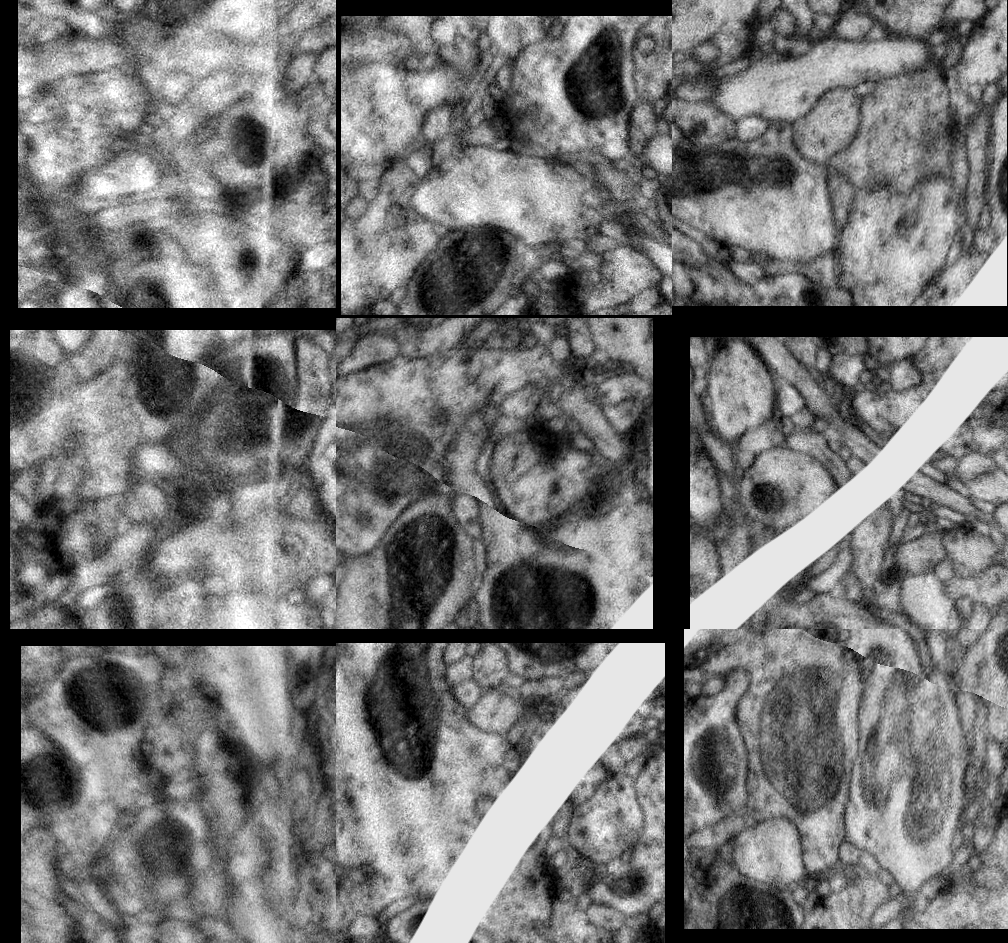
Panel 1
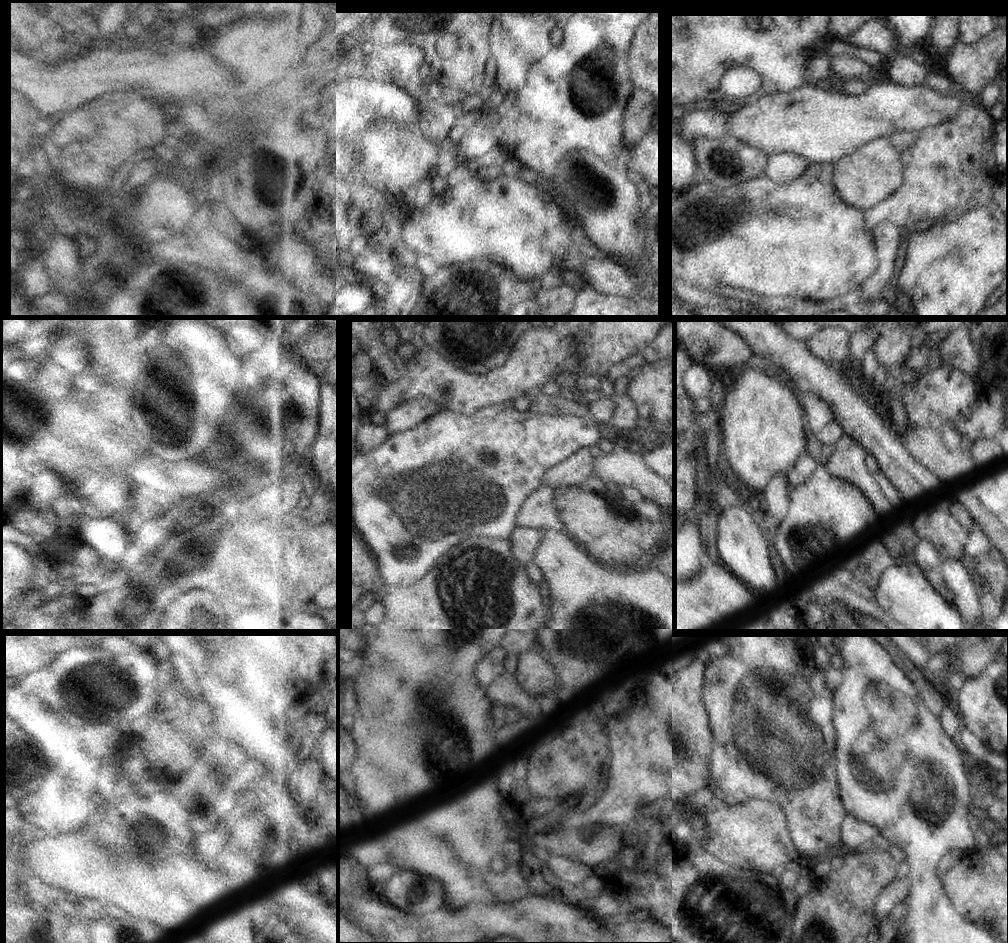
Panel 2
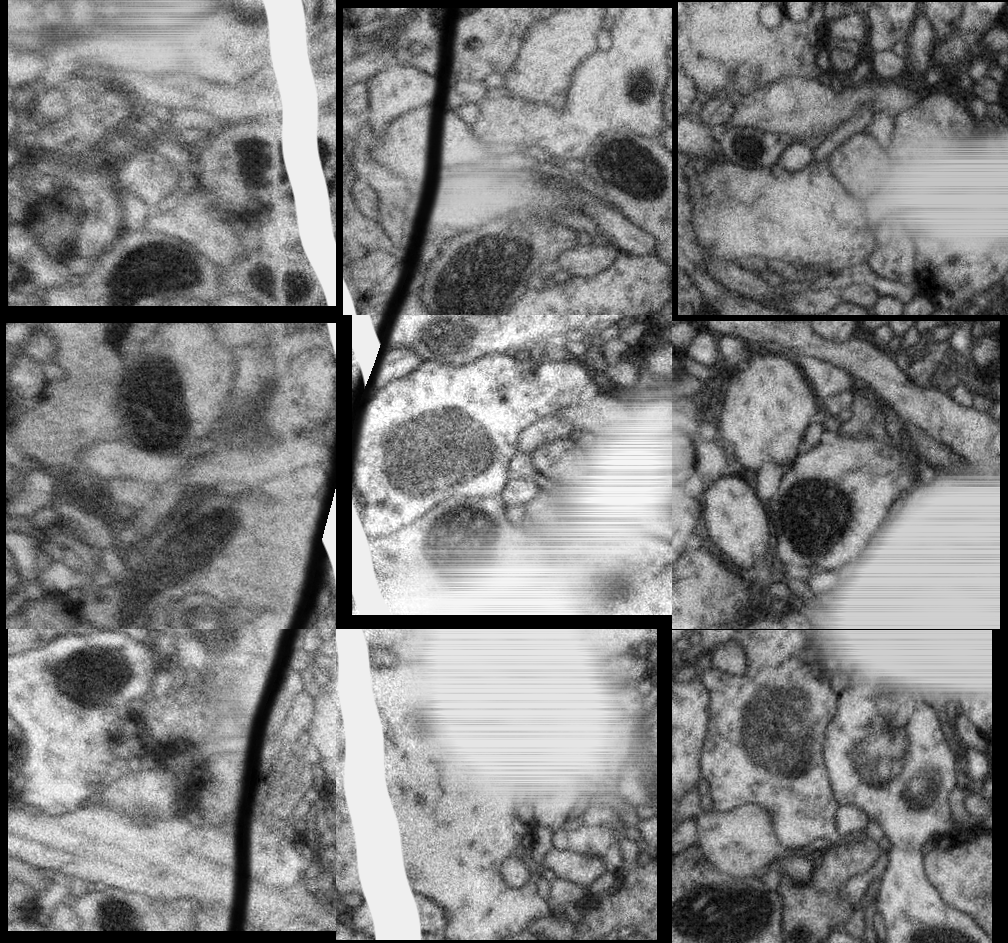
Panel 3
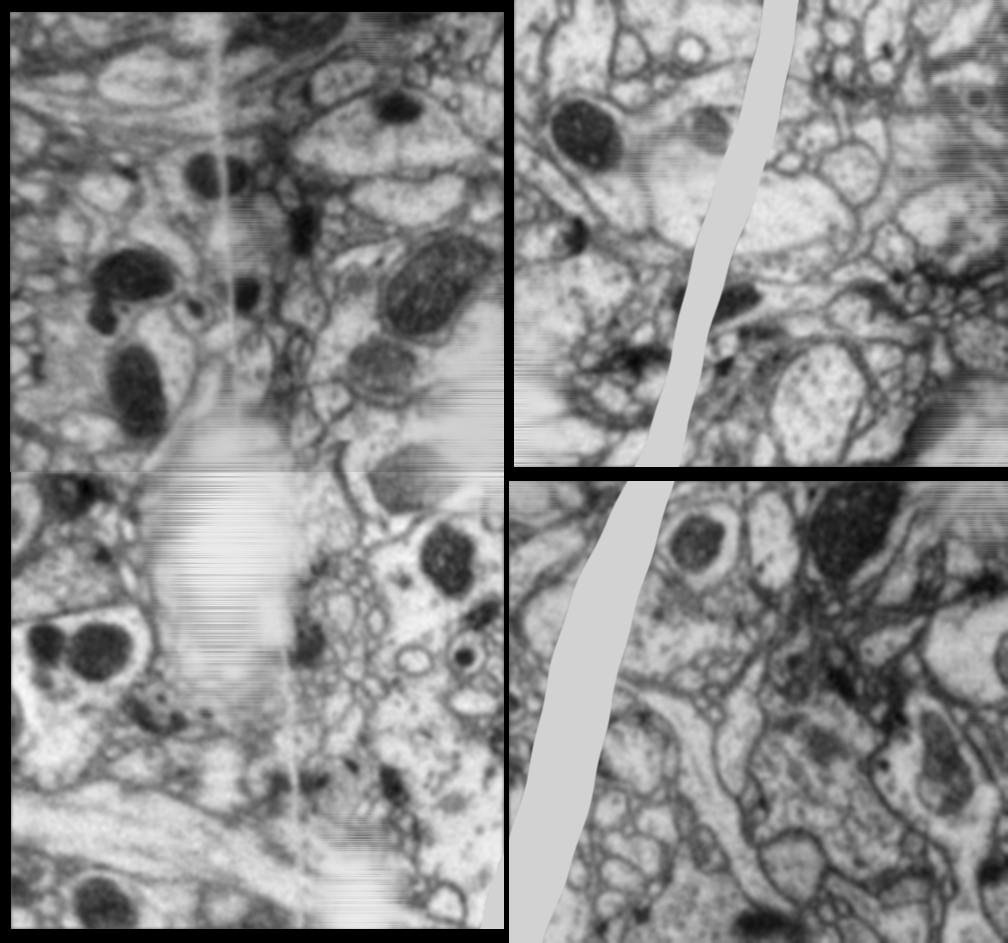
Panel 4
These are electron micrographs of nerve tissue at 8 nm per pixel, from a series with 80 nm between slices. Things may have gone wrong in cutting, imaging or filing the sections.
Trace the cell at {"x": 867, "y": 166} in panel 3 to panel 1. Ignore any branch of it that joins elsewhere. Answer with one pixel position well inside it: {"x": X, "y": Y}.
{"x": 834, "y": 123}

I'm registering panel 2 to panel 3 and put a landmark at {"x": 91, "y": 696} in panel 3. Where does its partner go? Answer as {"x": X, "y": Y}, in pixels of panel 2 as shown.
{"x": 96, "y": 713}

